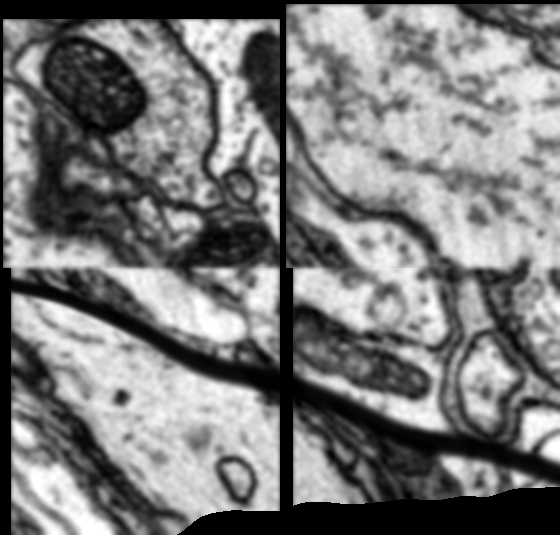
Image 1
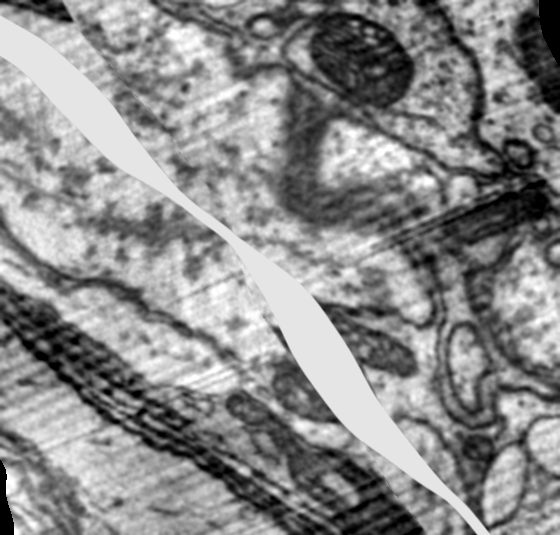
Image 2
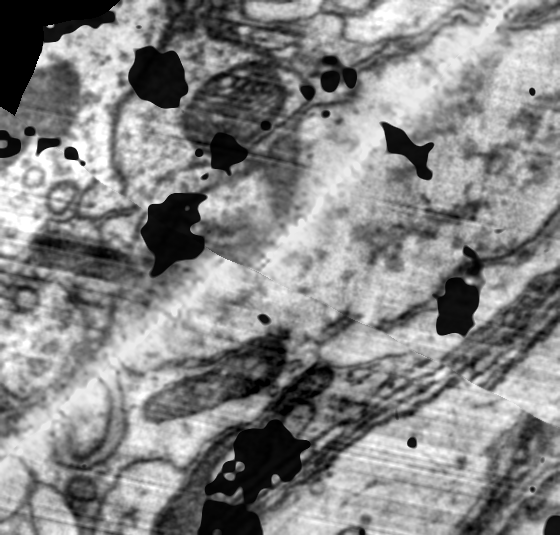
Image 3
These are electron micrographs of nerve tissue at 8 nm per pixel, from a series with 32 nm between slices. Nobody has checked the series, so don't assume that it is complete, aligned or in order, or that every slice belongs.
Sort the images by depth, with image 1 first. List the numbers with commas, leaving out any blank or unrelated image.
1, 3, 2

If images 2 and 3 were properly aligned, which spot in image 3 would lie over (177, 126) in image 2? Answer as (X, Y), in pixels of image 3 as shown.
(389, 168)

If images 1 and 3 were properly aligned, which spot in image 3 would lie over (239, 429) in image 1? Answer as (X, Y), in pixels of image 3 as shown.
(346, 502)

